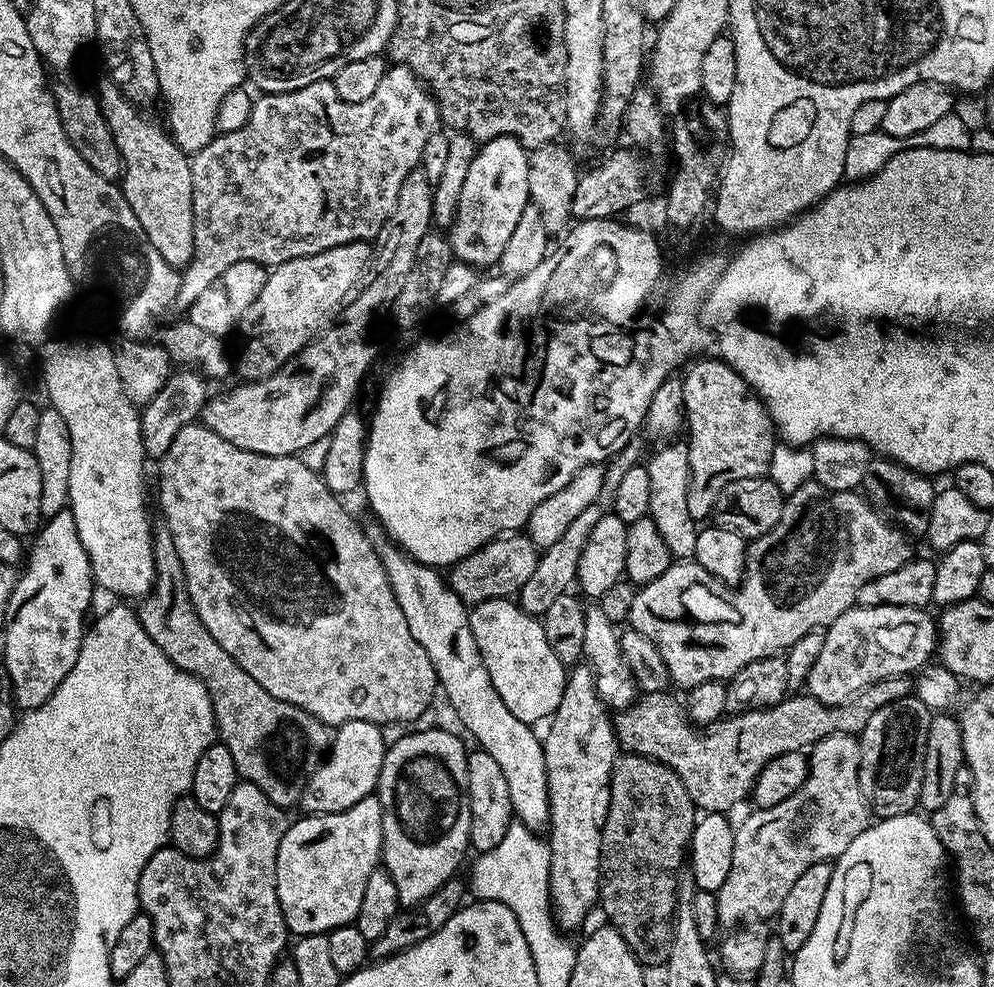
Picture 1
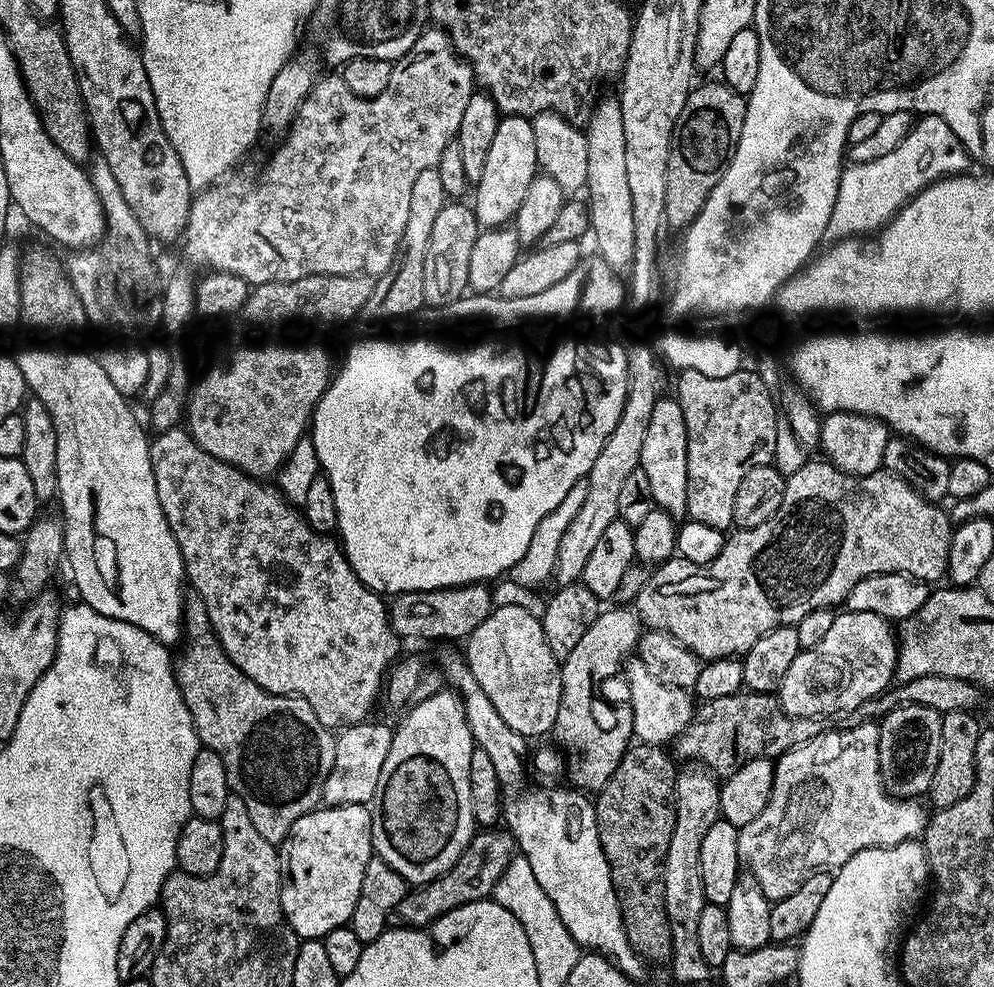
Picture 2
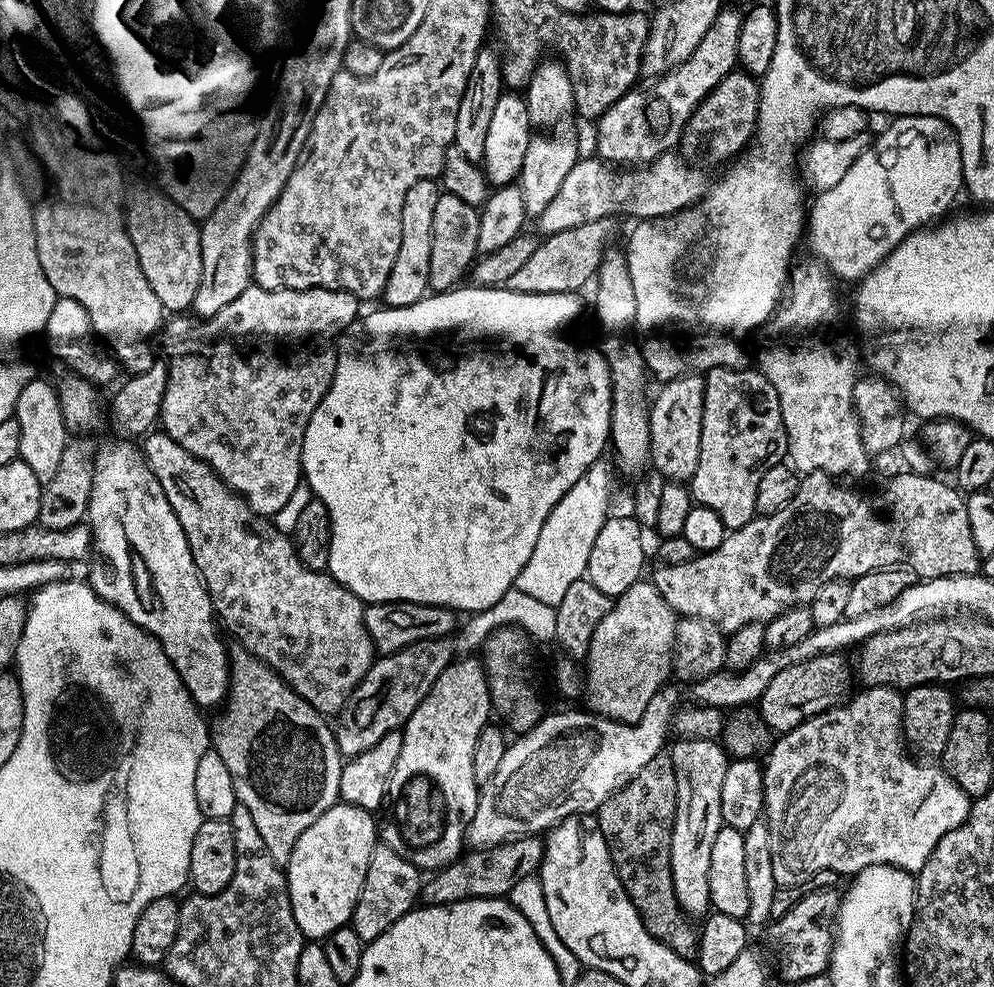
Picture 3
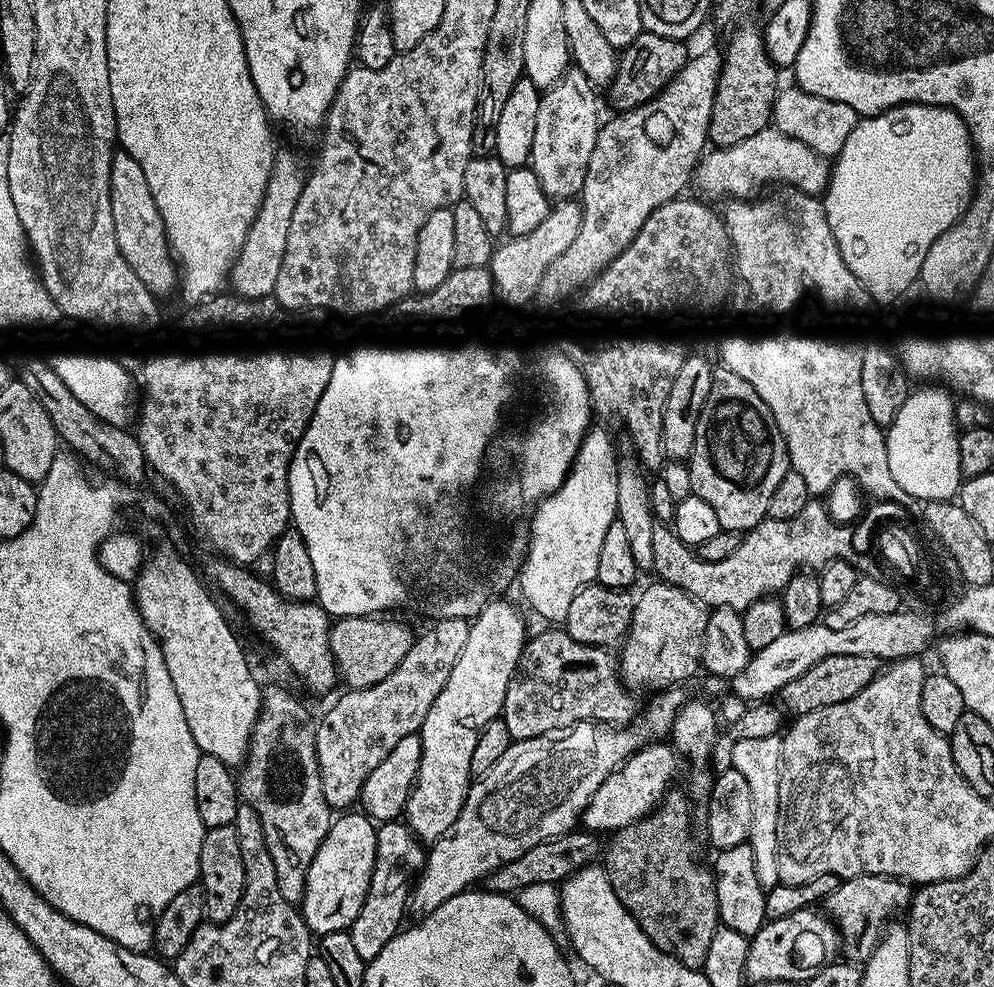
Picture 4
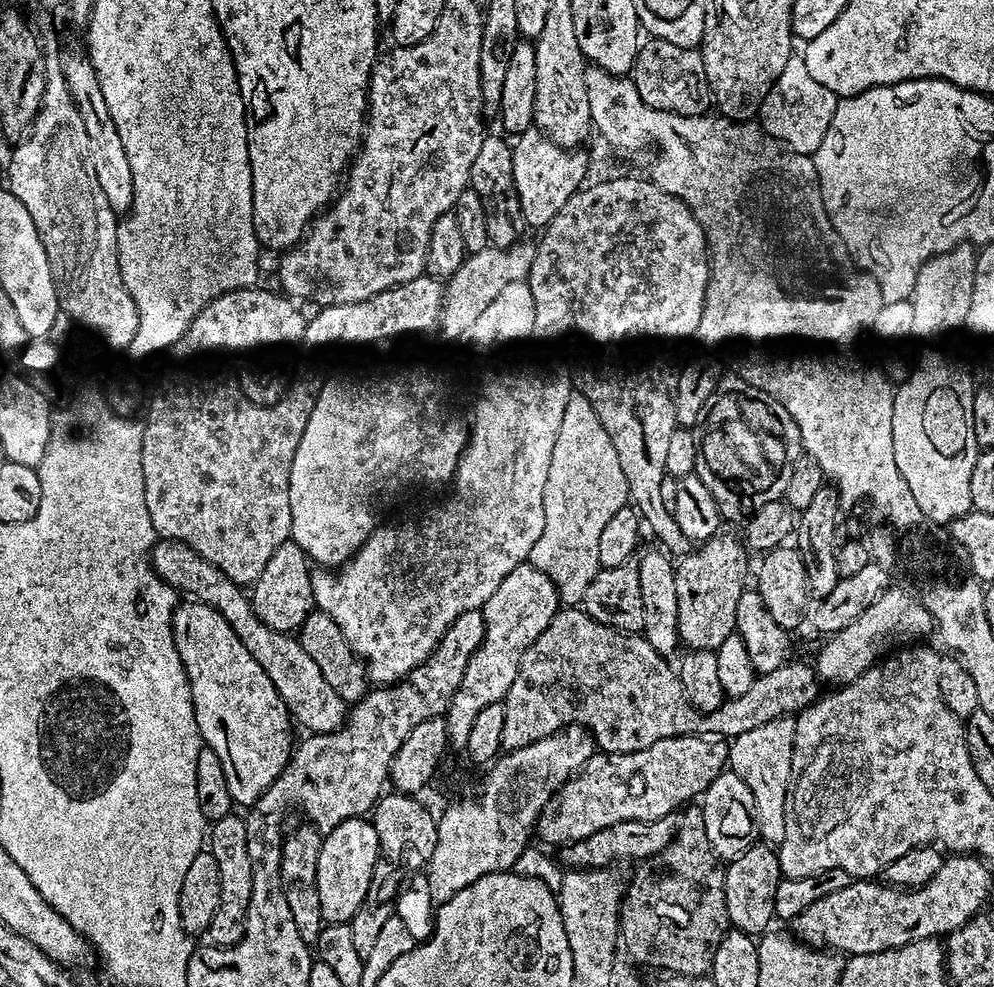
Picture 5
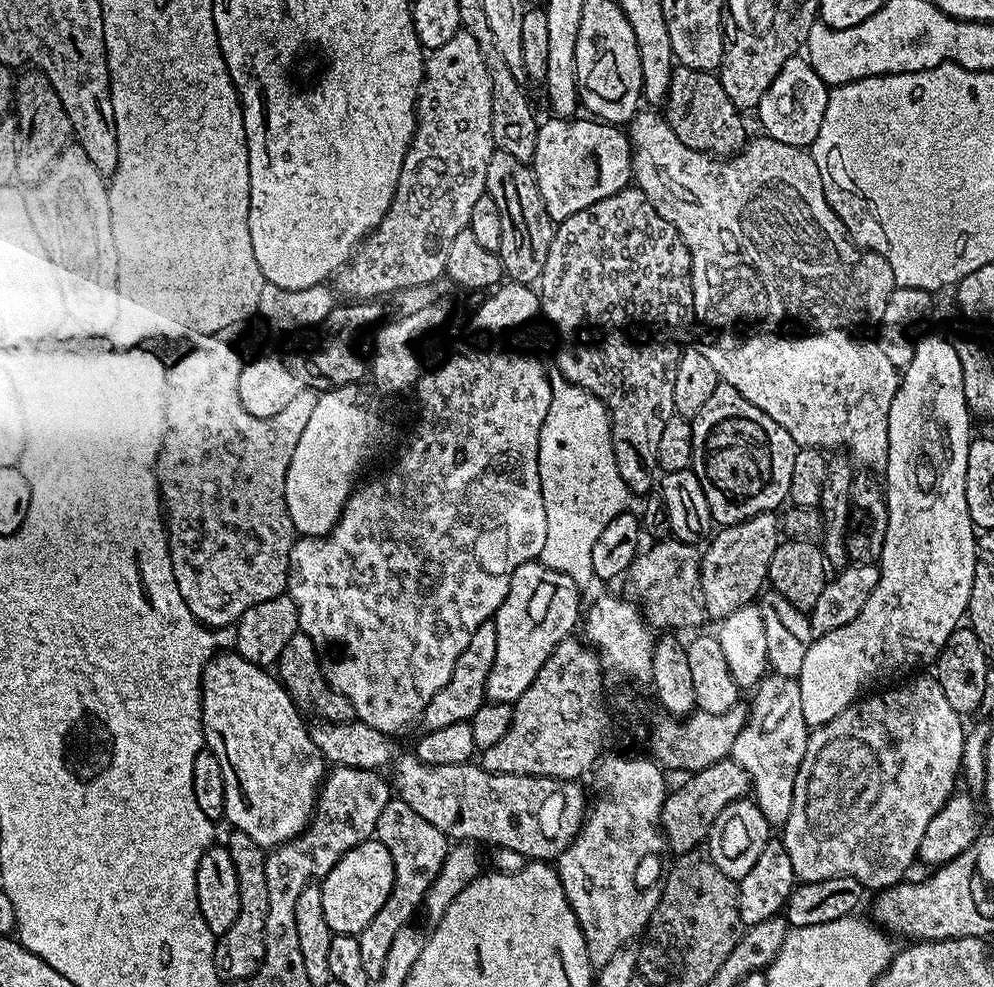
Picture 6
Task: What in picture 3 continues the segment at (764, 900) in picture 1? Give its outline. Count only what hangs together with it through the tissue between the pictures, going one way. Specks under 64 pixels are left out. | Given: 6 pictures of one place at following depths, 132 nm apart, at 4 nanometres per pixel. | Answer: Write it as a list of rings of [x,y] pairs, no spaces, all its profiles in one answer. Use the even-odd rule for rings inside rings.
[[[871,686],[865,687],[864,692],[860,692],[856,697],[853,695],[851,699],[847,702],[841,702],[836,705],[835,708],[830,708],[828,711],[818,714],[817,716],[812,716],[809,720],[803,720],[794,730],[783,733],[771,745],[770,751],[767,753],[766,759],[768,759],[768,764],[763,765],[764,769],[764,810],[762,813],[763,819],[766,821],[768,829],[770,830],[770,854],[772,855],[772,861],[774,862],[774,878],[776,879],[777,885],[780,886],[800,886],[803,885],[803,880],[808,880],[811,876],[816,876],[819,872],[841,872],[842,875],[848,876],[847,878],[855,877],[857,872],[861,872],[863,868],[869,868],[870,866],[882,866],[883,864],[889,864],[895,868],[901,868],[907,872],[913,874],[919,873],[920,868],[923,864],[928,861],[930,854],[934,854],[934,848],[938,846],[938,842],[942,842],[942,838],[946,835],[952,828],[957,828],[962,826],[962,822],[968,817],[968,810],[970,807],[970,798],[967,794],[962,791],[960,787],[957,786],[952,779],[949,778],[948,773],[944,771],[943,767],[934,765],[932,762],[924,762],[928,764],[919,764],[916,760],[911,760],[908,757],[908,752],[910,753],[909,745],[906,743],[904,738],[904,698],[903,695],[897,689],[894,688],[874,688]]]

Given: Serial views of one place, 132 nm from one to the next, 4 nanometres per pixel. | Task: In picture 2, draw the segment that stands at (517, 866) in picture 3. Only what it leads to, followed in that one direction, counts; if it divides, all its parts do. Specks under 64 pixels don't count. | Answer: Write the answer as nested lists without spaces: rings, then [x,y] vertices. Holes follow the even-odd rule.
[[[488,826],[477,831],[466,850],[462,850],[458,862],[454,862],[454,866],[446,870],[446,874],[434,878],[429,884],[413,887],[402,898],[402,902],[394,906],[392,920],[402,928],[426,928],[438,918],[442,918],[444,912],[454,910],[458,906],[466,906],[470,902],[489,899],[498,878],[502,878],[506,866],[510,866],[517,852],[516,840],[511,832],[503,827]]]

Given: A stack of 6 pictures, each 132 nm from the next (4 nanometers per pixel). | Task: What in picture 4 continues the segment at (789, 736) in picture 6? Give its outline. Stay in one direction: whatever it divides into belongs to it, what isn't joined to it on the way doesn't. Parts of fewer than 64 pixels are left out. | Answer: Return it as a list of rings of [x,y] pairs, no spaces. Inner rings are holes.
[[[779,735],[742,738],[732,741],[732,767],[746,778],[750,785],[750,830],[747,844],[754,850],[754,868],[758,870],[758,882],[770,889],[780,883],[778,878],[778,826],[780,825],[780,803],[778,786],[780,785],[780,767],[782,766],[782,740]]]

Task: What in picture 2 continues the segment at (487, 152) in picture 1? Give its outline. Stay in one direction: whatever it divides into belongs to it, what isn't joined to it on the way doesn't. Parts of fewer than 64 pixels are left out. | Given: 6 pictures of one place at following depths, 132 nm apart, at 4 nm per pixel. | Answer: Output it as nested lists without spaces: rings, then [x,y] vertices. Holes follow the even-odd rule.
[[[504,116],[498,130],[494,130],[494,142],[490,145],[490,154],[486,154],[486,167],[482,170],[482,178],[474,185],[477,222],[485,229],[507,225],[515,217],[531,180],[537,175],[531,119],[527,116]]]

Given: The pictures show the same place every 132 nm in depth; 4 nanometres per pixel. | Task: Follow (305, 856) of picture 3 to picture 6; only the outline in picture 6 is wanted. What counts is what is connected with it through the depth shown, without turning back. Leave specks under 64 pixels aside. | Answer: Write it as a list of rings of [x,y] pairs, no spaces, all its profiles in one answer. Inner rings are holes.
[[[369,834],[344,846],[332,860],[323,865],[320,876],[322,910],[326,910],[329,929],[359,928],[366,918],[370,918],[370,910],[378,906],[391,878],[390,850],[386,850],[386,842],[382,842],[380,836]]]

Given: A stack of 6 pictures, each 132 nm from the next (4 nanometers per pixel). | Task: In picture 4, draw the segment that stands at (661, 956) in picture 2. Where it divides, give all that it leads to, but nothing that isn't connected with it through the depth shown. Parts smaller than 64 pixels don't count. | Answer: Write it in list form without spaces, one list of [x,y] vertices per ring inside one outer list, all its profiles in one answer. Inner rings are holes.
[[[683,787],[668,789],[663,800],[648,815],[625,828],[611,833],[612,841],[607,841],[602,856],[602,867],[608,873],[610,886],[622,902],[622,906],[638,922],[638,926],[667,956],[673,956],[687,968],[703,969],[710,942],[717,928],[721,927],[716,893],[716,877],[713,869],[700,861],[696,848],[692,845],[693,801]]]

